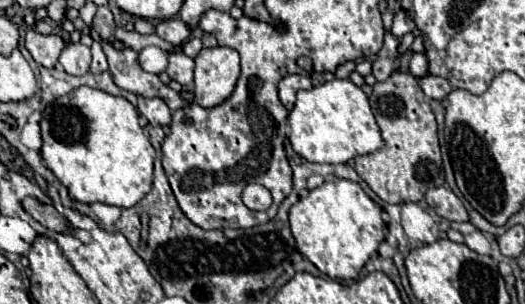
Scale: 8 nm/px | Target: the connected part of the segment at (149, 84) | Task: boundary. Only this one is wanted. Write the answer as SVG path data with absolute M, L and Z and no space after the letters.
M91 29L91 37L103 45L103 51L105 51L107 63L109 63L109 71L113 75L115 85L119 85L119 89L125 89L125 91L131 91L131 93L143 95L143 97L159 97L169 105L171 111L185 109L187 105L191 105L177 91L163 85L157 75L143 71L139 65L139 59L137 59L139 55L135 51L115 49L113 45L105 43L93 29Z

